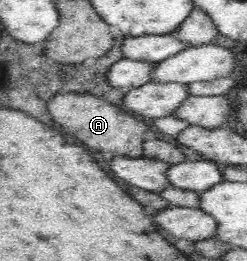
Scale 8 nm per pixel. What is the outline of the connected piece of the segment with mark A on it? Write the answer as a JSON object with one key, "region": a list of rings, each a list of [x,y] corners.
{"region":[[[60,93],[54,99],[48,101],[48,111],[54,117],[56,123],[62,127],[68,127],[72,135],[76,135],[80,141],[84,141],[92,149],[110,151],[114,155],[128,155],[132,158],[140,158],[143,155],[145,144],[144,133],[152,126],[134,118],[134,113],[129,110],[114,107],[114,104],[94,94],[86,93]]]}

